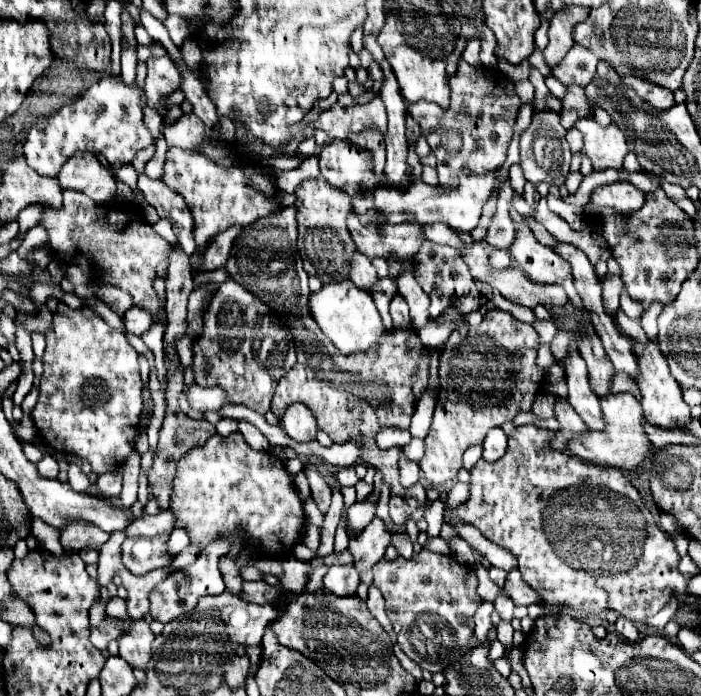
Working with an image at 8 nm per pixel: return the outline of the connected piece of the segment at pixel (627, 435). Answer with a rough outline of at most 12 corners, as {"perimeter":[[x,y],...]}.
{"perimeter":[[630,393],[602,397],[604,429],[574,435],[586,463],[634,471],[652,455]]}

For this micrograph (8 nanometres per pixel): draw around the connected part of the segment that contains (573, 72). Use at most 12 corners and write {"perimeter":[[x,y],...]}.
{"perimeter":[[574,45],[552,69],[568,85],[588,85],[598,57]]}

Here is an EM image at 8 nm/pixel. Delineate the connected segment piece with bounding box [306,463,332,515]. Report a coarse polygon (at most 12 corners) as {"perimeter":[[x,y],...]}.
{"perimeter":[[306,465],[312,487],[312,499],[322,515],[330,507],[330,485],[316,471],[316,465]]}

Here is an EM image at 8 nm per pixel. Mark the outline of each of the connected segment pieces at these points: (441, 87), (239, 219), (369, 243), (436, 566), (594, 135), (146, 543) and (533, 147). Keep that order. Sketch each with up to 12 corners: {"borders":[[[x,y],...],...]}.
{"borders":[[[386,43],[400,95],[448,109],[458,55],[422,59]],[[168,151],[162,181],[194,217],[192,273],[212,239],[280,211],[196,151]],[[346,219],[356,249],[368,259],[418,253],[426,239],[418,223],[364,227]],[[428,549],[372,567],[398,645],[442,667],[470,651],[472,567]],[[586,117],[574,125],[594,171],[622,169],[622,131]],[[168,533],[122,543],[122,563],[134,575],[166,567]],[[538,113],[520,137],[526,179],[562,187],[570,145],[560,115]]]}

